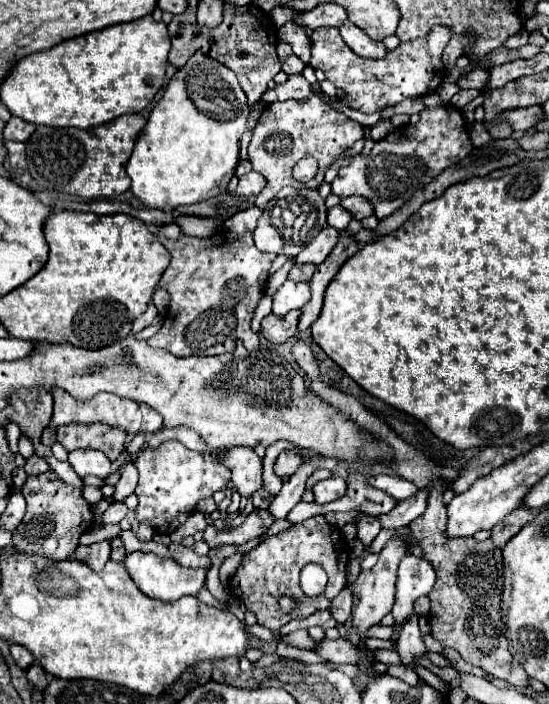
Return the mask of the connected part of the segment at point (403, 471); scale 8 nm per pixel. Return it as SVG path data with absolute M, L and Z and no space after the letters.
M297 342L293 346L293 356L301 370L313 380L311 390L321 396L325 402L329 402L335 408L341 408L353 422L357 422L363 430L375 434L377 438L389 442L395 450L395 458L391 468L405 480L411 480L419 488L427 488L429 484L435 484L435 488L429 494L427 510L415 518L409 528L413 536L419 540L423 554L431 560L435 572L437 572L437 582L433 590L429 592L431 598L431 612L429 612L429 626L431 626L431 636L439 640L443 646L455 648L463 660L467 660L473 666L483 668L485 672L493 674L495 678L501 678L513 686L527 686L527 672L523 670L521 664L517 664L507 650L507 638L503 636L503 622L499 614L499 596L503 584L499 582L499 568L503 566L501 560L501 548L497 548L491 540L477 542L473 538L449 538L445 532L445 504L441 500L445 484L449 484L451 478L457 478L455 468L437 468L433 466L423 454L413 450L411 444L401 440L379 416L367 412L353 396L343 394L331 386L325 386L319 380L319 368L317 362L305 342Z

